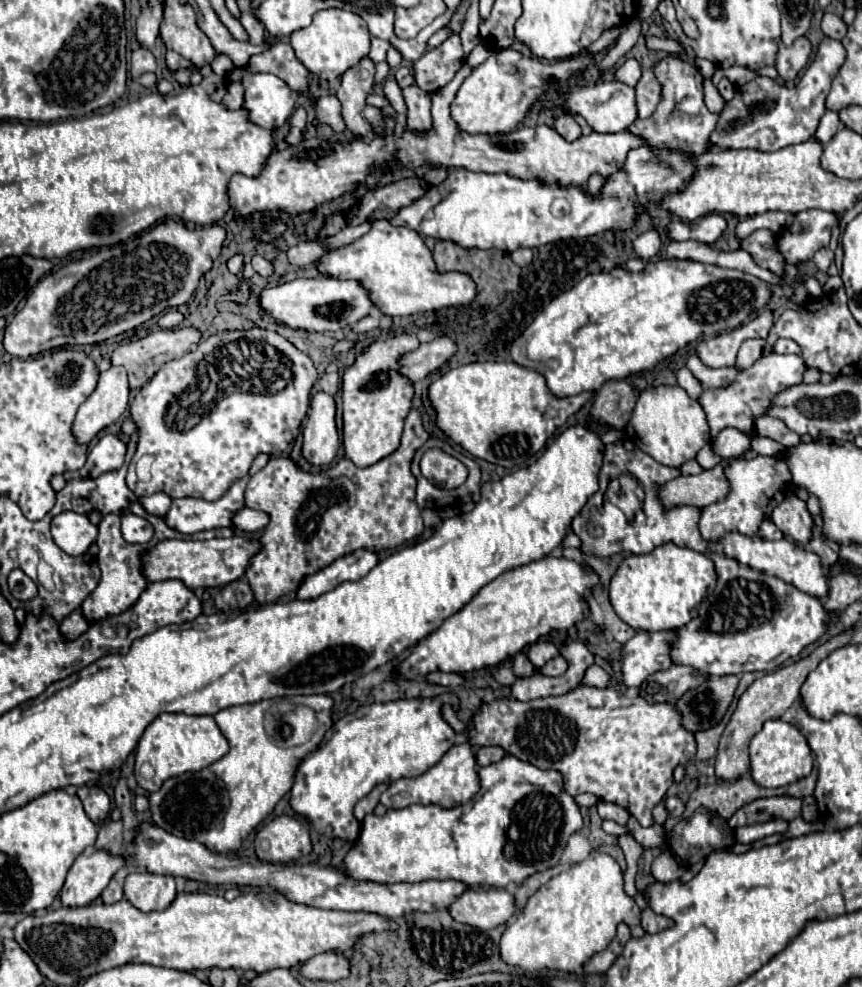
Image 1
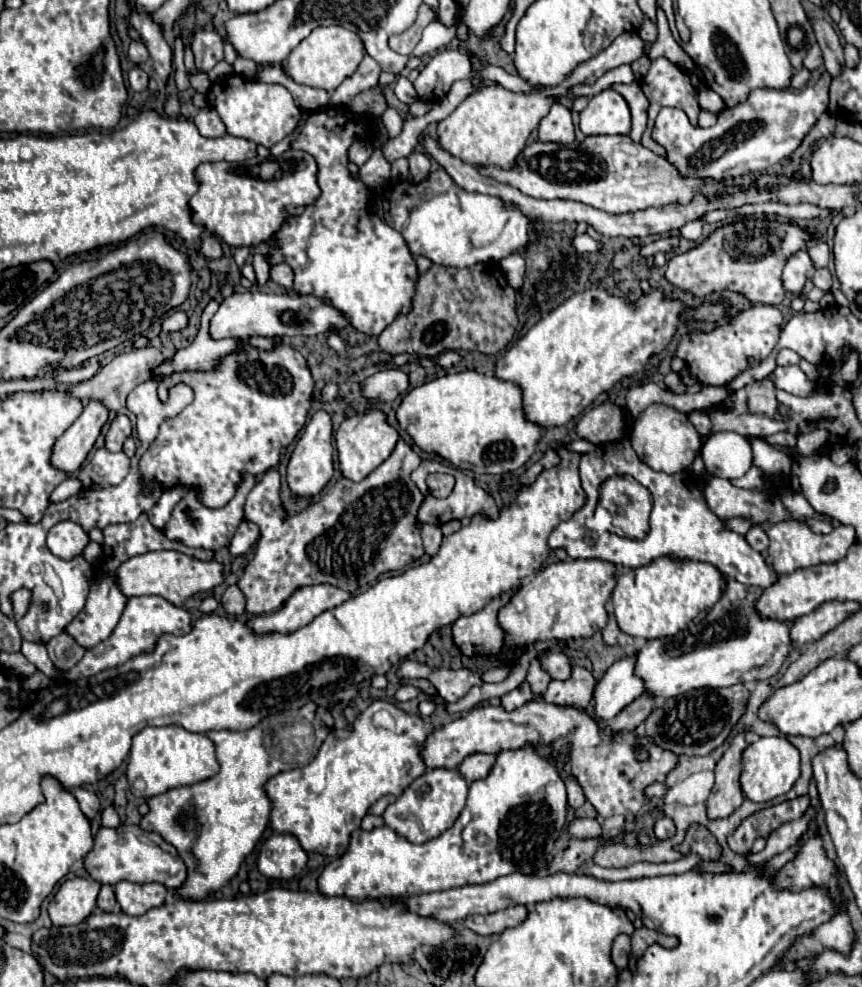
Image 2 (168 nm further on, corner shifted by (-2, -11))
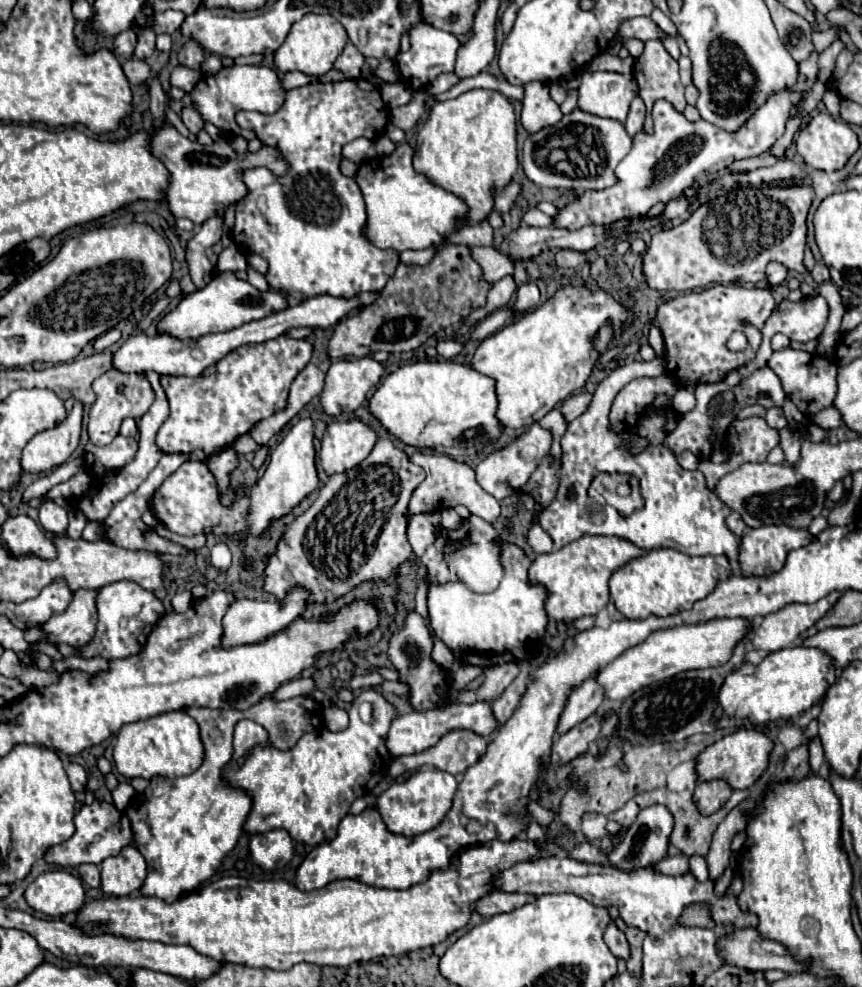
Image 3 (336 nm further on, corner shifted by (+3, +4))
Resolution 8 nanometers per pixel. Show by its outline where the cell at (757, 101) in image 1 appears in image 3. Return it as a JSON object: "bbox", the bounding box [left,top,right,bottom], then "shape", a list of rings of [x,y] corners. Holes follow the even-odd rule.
{"bbox":[552,89,802,231],"shape":[[[788,89],[772,95],[736,133],[726,133],[702,119],[692,123],[668,101],[656,101],[652,111],[654,133],[640,131],[632,139],[630,153],[616,167],[616,185],[602,191],[584,191],[580,197],[560,207],[552,217],[554,227],[576,231],[586,225],[606,225],[620,221],[622,217],[634,219],[646,215],[656,201],[668,203],[684,189],[706,181],[718,171],[724,171],[732,161],[762,155],[784,133],[788,111],[792,105],[798,105],[800,99],[802,97],[798,93]]]}

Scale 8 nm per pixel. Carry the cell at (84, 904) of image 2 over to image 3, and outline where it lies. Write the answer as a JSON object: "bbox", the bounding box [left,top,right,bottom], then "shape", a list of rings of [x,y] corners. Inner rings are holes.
{"bbox":[24,869,84,917],"shape":[[[64,869],[48,871],[28,885],[24,899],[34,911],[60,917],[84,905],[84,885],[76,875]]]}

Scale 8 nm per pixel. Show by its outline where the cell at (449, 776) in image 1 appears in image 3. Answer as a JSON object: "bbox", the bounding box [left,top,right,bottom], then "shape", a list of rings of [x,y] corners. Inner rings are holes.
{"bbox":[376,769,458,837],"shape":[[[418,769],[406,783],[394,783],[390,789],[386,789],[378,797],[376,809],[382,815],[382,821],[386,823],[390,833],[414,837],[434,829],[444,819],[444,815],[452,807],[452,797],[456,793],[456,787],[458,787],[456,779],[446,771]]]}

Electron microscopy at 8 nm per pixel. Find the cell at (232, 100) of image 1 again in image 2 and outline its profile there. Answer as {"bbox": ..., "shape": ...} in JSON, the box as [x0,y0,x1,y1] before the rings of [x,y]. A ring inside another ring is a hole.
{"bbox":[195,106,225,136],"shape":[[[207,106],[195,116],[195,124],[203,136],[223,136],[225,124],[221,124],[221,116],[217,116],[217,110]]]}

